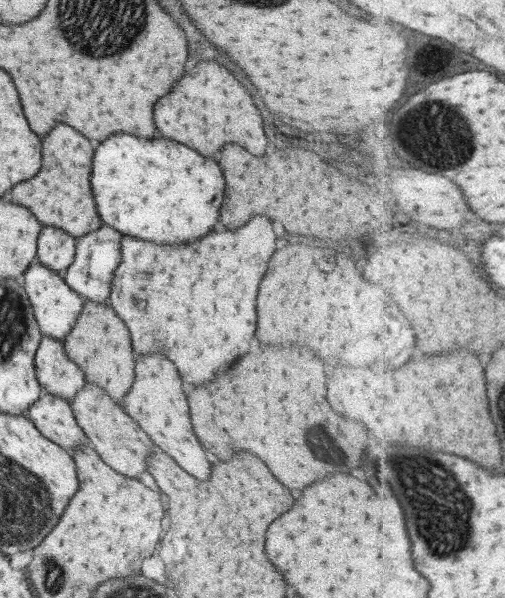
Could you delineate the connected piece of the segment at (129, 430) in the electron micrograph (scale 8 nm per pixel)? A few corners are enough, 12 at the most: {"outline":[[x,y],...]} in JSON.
{"outline":[[87,382],[70,407],[91,447],[117,473],[139,479],[147,433]]}

